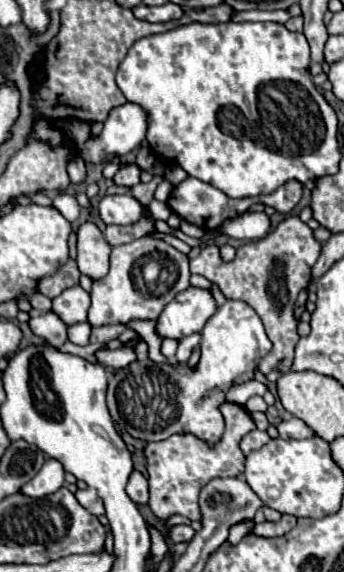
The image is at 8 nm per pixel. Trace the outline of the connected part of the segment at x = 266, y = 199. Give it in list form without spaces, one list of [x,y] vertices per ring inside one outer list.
[[[186,178],[180,186],[176,186],[170,194],[170,200],[168,200],[168,206],[178,214],[182,216],[184,220],[188,220],[190,224],[196,224],[204,230],[216,230],[224,220],[228,218],[236,218],[240,216],[242,212],[246,212],[254,202],[264,202],[266,206],[272,206],[276,210],[282,210],[284,204],[286,204],[286,194],[288,192],[288,214],[292,212],[292,208],[300,202],[300,196],[302,196],[302,184],[300,182],[294,182],[294,188],[288,188],[288,186],[282,186],[276,194],[270,194],[270,196],[254,196],[254,198],[242,198],[242,200],[230,200],[224,192],[216,190],[214,186],[208,186],[206,182],[200,182],[198,178]]]

